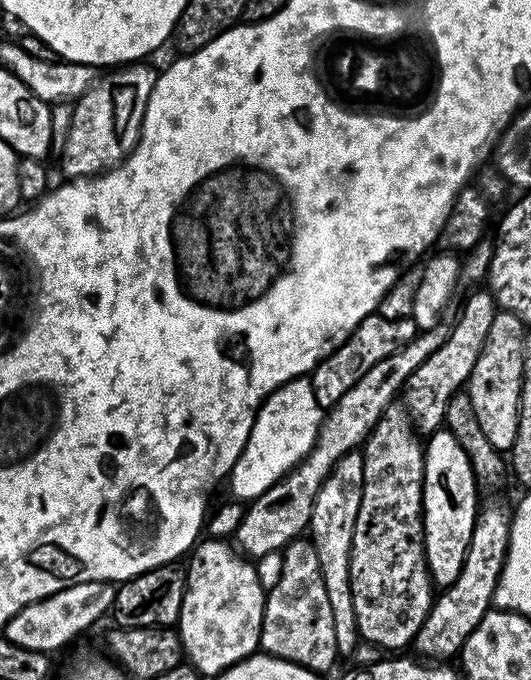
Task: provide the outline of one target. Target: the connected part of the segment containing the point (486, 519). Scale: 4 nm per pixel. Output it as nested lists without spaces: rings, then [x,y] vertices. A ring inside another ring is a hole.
[[[488,504],[477,511],[476,525],[472,531],[468,552],[464,555],[462,570],[455,582],[439,593],[426,622],[416,635],[414,648],[417,648],[422,655],[452,656],[463,649],[464,643],[468,641],[468,635],[490,611],[496,582],[500,579],[504,561],[508,558],[508,536],[511,532],[509,509],[504,509],[500,504]]]

